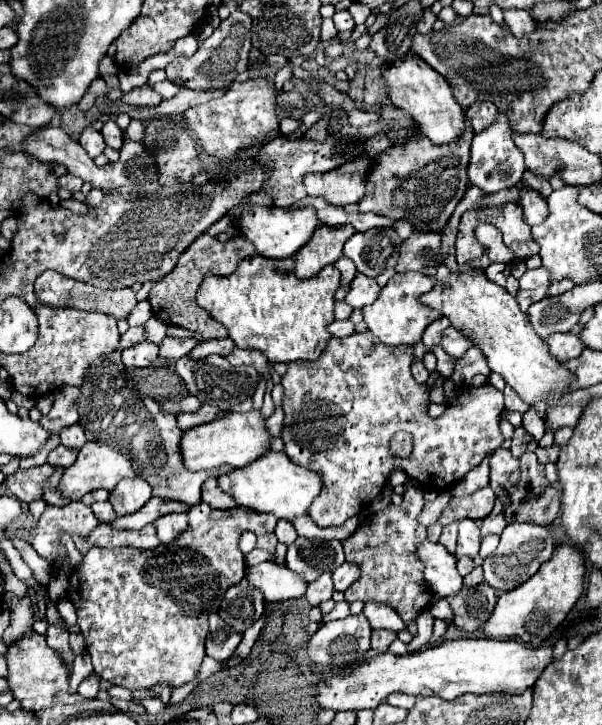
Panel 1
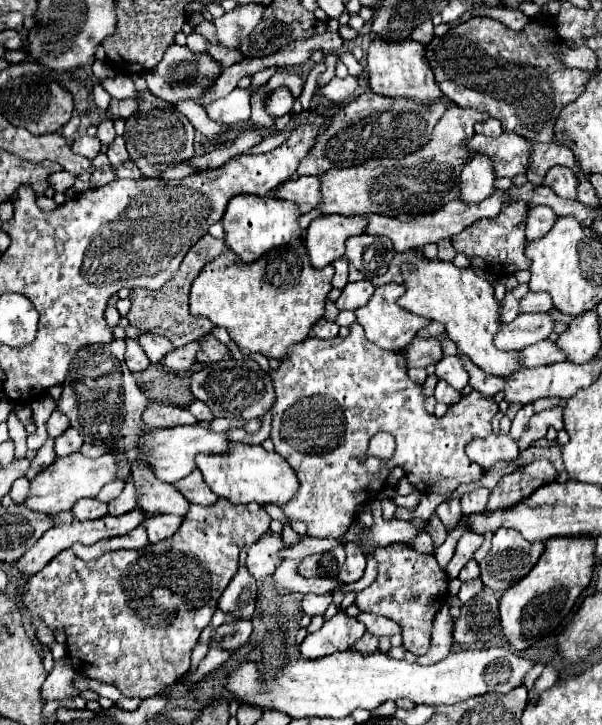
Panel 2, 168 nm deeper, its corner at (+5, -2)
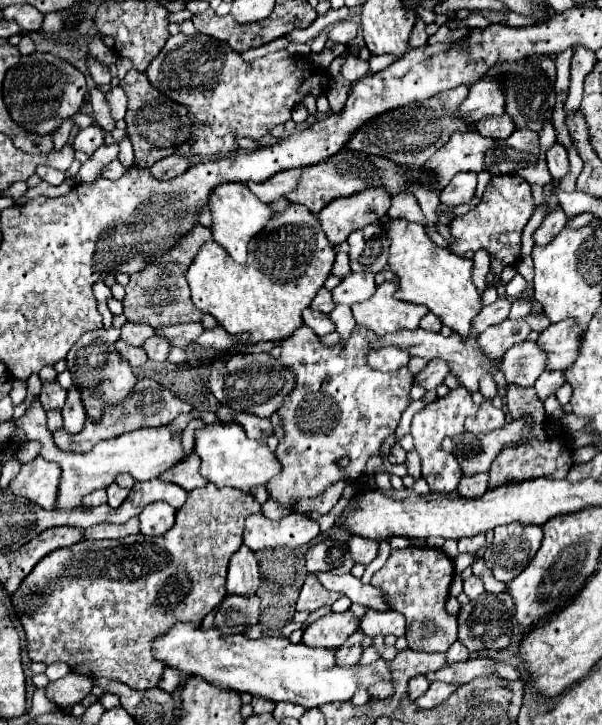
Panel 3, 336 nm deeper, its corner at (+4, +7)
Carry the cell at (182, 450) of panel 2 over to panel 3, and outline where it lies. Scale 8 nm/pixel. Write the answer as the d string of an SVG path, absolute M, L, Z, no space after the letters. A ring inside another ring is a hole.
M35 399L33 407L25 413L25 417L17 419L17 427L21 427L27 435L27 439L41 441L41 457L49 461L57 461L59 465L63 463L63 477L59 485L59 499L57 499L57 509L75 509L81 507L81 497L95 491L95 489L105 489L113 483L115 475L119 473L129 473L137 481L149 481L153 477L159 477L177 461L185 459L185 451L181 445L181 431L175 431L171 425L163 427L153 427L153 429L135 429L133 433L119 435L115 439L107 439L97 443L97 447L89 453L63 453L55 447L52 434L47 429L46 411L43 411L41 403Z

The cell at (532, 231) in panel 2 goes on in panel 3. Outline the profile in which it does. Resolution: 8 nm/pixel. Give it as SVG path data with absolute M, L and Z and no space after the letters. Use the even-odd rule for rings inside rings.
M555 207L551 209L551 213L543 219L543 223L535 229L533 233L533 239L537 245L547 245L567 223L567 217L565 213L561 213L561 207Z

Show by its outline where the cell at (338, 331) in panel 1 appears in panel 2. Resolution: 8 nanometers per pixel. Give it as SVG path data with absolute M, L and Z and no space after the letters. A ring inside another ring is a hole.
M320 318L320 320L312 326L312 334L314 334L316 338L332 338L332 336L338 336L338 324Z

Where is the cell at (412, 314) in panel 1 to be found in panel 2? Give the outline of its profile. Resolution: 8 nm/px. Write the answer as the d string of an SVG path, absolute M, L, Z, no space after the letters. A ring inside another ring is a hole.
M386 284L382 288L376 288L374 296L370 298L370 302L366 306L362 306L360 310L356 310L356 320L358 324L364 328L366 338L370 342L374 342L376 346L384 348L384 350L392 350L392 352L400 352L404 346L408 346L408 342L412 342L412 338L416 336L418 330L422 330L424 326L428 326L430 320L420 318L404 308L400 308L396 304L396 300L404 294L404 284Z

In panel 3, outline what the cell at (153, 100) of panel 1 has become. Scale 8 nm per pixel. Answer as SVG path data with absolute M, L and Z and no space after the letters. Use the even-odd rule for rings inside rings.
M111 87L107 91L107 101L111 105L111 115L115 119L123 119L125 117L125 111L127 111L127 97L125 97L125 91L121 87Z

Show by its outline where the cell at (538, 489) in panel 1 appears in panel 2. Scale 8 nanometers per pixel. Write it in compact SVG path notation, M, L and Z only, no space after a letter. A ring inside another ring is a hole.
M490 434L486 438L476 438L466 446L468 458L480 464L484 470L490 470L498 460L516 460L518 446L510 434Z

